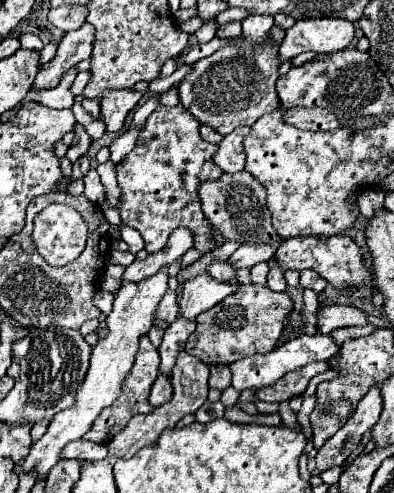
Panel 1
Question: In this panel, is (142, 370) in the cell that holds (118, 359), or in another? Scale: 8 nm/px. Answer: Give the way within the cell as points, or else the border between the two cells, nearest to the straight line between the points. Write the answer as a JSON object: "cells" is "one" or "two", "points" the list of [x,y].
{"cells":"two","points":[[114,401],[117,397],[120,397],[123,379],[125,379],[127,373],[130,373],[131,367],[134,365],[140,338],[147,334]]}

